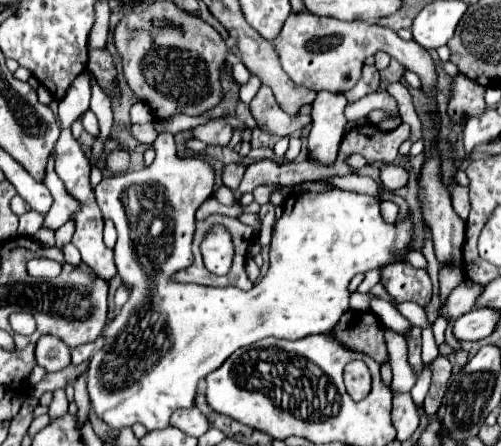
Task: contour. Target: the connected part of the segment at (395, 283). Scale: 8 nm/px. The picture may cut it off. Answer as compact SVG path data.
M407 262L389 264L381 274L381 282L385 284L393 302L411 300L419 306L427 306L431 300L429 274Z

